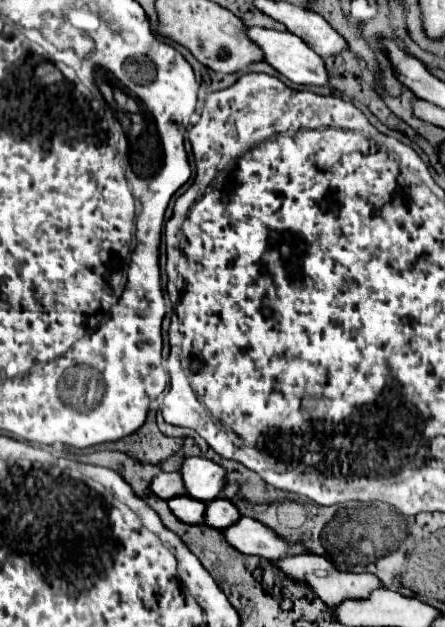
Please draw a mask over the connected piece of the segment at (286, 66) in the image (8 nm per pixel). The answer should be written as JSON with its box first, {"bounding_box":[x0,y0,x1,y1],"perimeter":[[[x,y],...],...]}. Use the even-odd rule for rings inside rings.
{"bounding_box":[248,28,330,86],"perimeter":[[[250,28],[248,34],[262,48],[264,60],[272,64],[280,74],[284,74],[294,84],[330,86],[330,74],[326,72],[324,58],[318,56],[302,38],[294,36],[292,32],[280,32],[280,30],[268,30],[268,28]]]}

